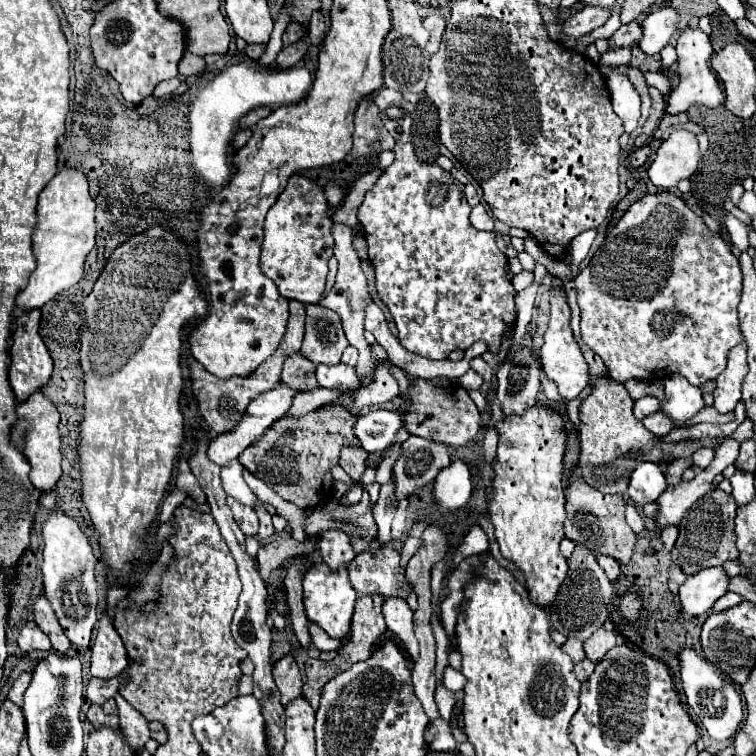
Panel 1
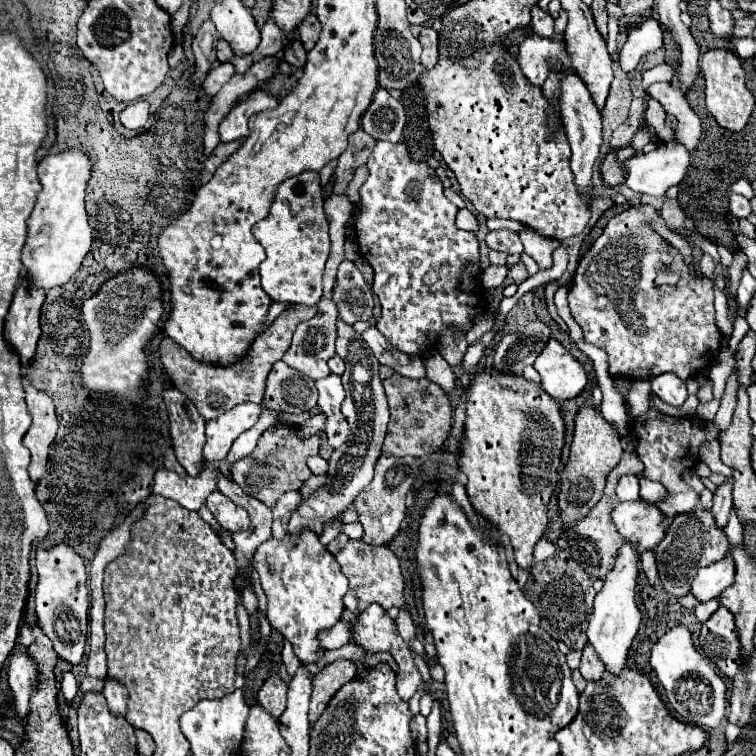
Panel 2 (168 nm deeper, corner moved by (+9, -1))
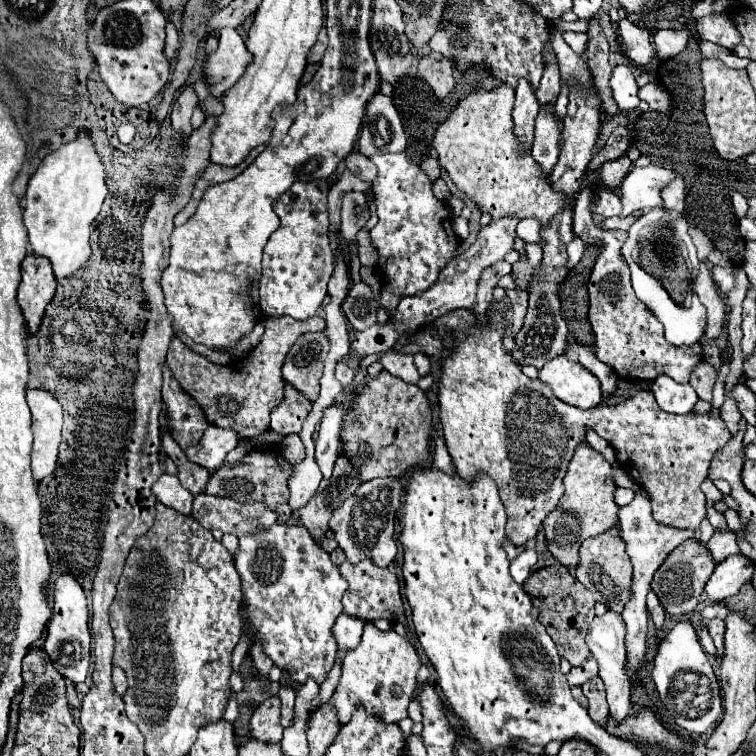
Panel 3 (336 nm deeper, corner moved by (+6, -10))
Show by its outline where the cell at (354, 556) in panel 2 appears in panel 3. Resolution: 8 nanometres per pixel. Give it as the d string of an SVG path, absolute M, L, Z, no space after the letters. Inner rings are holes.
M345 561L341 567L341 577L349 583L345 595L343 595L343 609L349 615L357 615L369 621L387 617L387 621L395 623L403 619L403 601L401 601L401 593L399 593L399 581L395 577L395 573L391 569L381 569L375 567L371 561L361 561L357 565Z

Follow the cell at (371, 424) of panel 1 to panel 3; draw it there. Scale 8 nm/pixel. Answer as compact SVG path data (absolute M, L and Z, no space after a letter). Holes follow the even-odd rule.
M331 405L321 421L321 429L315 441L315 461L323 473L323 479L329 479L333 473L333 465L339 453L337 449L344 413L345 410L341 405Z

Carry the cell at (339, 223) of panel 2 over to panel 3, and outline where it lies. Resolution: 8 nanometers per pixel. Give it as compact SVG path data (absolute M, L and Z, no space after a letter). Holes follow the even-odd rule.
M325 332L305 333L289 349L283 363L283 377L311 403L319 397L319 377L323 373L323 359L329 351Z

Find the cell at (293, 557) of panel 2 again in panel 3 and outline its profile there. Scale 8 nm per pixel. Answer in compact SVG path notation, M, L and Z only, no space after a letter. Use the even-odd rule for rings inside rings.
M275 523L273 527L259 527L257 535L239 537L239 549L235 551L235 569L241 577L243 605L251 623L251 633L259 637L265 655L279 669L287 671L293 683L301 685L305 679L315 679L321 685L331 671L337 657L337 641L333 639L333 623L343 611L341 597L347 591L347 581L339 575L337 565L301 525Z

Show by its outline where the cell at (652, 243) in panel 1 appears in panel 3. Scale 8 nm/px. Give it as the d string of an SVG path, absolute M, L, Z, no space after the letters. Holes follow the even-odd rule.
M583 181L585 187L577 193L575 201L575 215L573 215L573 231L581 237L587 245L601 247L597 255L595 267L589 279L589 323L595 333L595 355L613 367L619 377L623 379L657 379L659 375L671 375L679 383L689 381L689 373L693 367L703 359L701 345L693 347L675 347L665 341L661 321L641 303L631 287L629 267L623 261L619 249L627 239L625 231L603 231L592 221L589 209L594 196L592 187L587 187L589 181Z

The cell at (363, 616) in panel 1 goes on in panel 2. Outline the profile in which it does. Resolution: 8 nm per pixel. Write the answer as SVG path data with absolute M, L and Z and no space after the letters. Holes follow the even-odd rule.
M336 660L332 664L326 664L318 674L314 674L314 690L310 696L310 722L322 714L326 708L326 702L334 696L334 692L354 678L358 670L358 664L354 660Z

